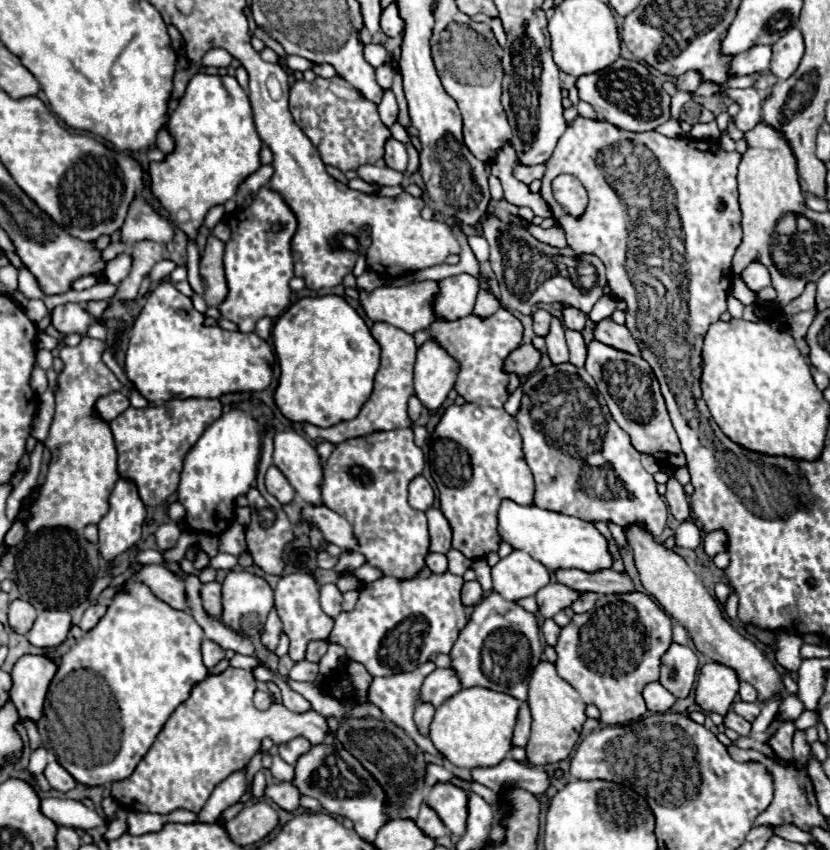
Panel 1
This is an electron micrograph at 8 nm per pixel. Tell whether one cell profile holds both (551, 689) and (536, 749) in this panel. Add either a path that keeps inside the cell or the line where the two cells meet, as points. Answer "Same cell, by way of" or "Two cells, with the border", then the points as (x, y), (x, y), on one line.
Same cell, by way of (550, 734)

